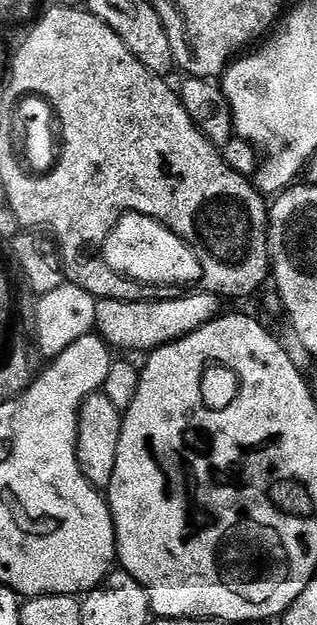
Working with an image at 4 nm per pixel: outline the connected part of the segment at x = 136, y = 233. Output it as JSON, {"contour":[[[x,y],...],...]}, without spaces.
{"contour":[[[128,211],[120,218],[101,246],[101,258],[112,271],[133,283],[182,286],[197,285],[202,280],[201,264],[196,253],[160,221],[142,213]]]}

